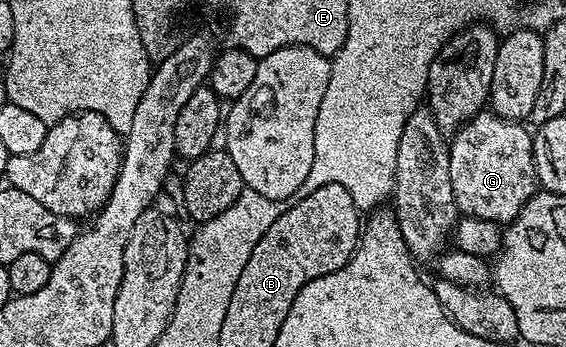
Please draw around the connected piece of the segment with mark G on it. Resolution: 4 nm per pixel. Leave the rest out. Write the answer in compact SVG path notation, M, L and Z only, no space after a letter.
M483 110L453 133L449 141L452 191L462 216L484 218L496 225L505 226L517 218L520 210L524 210L526 203L539 191L534 165L534 138L531 129L526 129L526 126L525 123L496 116L493 111Z

